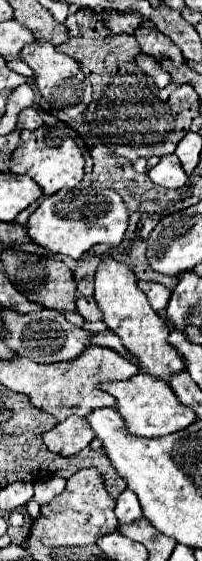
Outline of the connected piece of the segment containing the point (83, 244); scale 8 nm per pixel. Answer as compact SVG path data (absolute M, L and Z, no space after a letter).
M71 188L43 198L39 208L29 216L27 232L31 240L53 254L65 254L79 260L95 244L119 246L129 222L129 210L115 190Z

